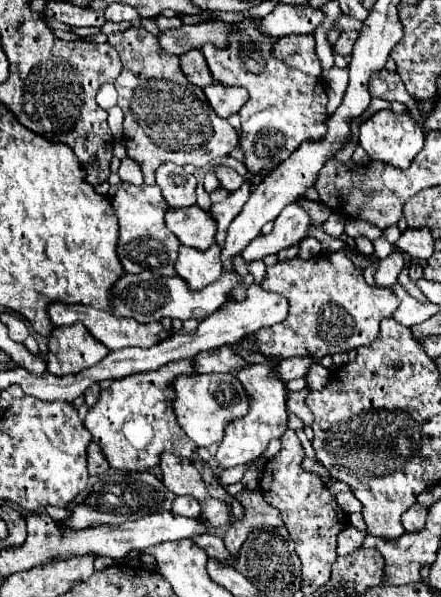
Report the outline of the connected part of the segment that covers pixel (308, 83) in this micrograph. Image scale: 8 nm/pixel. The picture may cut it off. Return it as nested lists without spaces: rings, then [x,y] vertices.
[[[244,17],[230,23],[230,39],[224,49],[214,47],[212,43],[202,47],[214,81],[222,85],[238,85],[250,93],[248,103],[240,109],[240,119],[244,125],[240,143],[244,149],[244,163],[252,175],[276,165],[278,161],[284,161],[302,141],[320,139],[326,131],[324,123],[328,117],[328,97],[322,81],[280,63],[280,59],[272,55],[272,43],[276,43],[276,37],[260,33],[260,19],[262,17]]]

